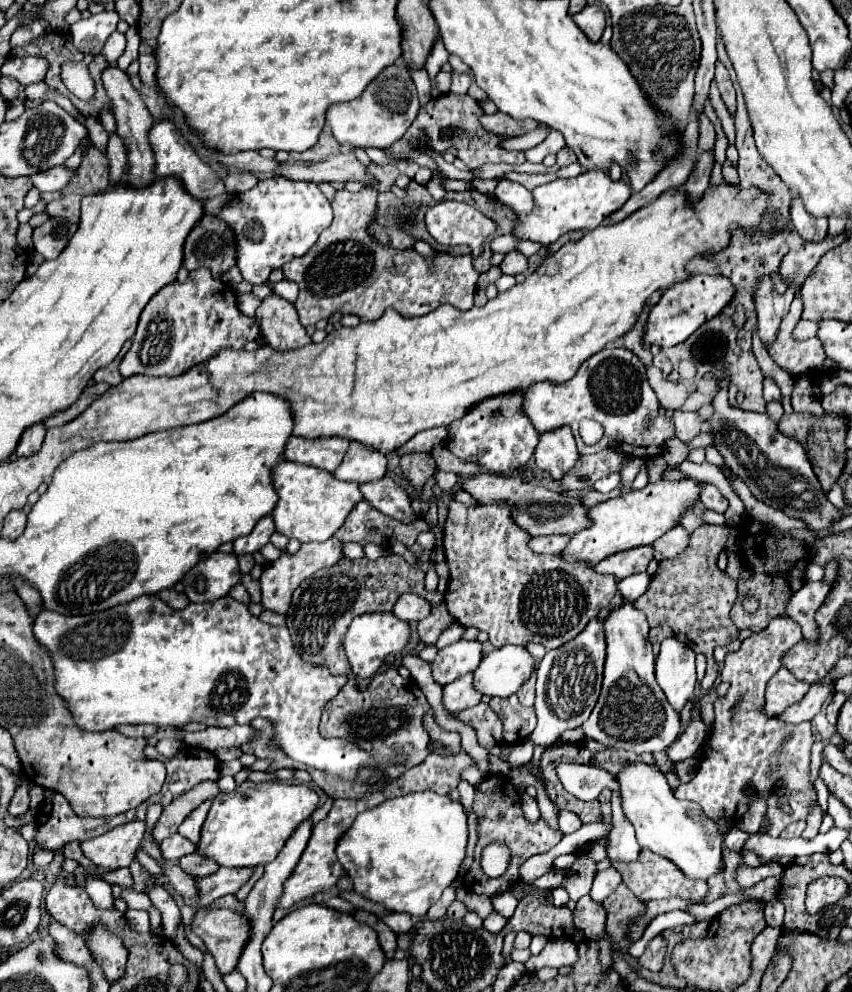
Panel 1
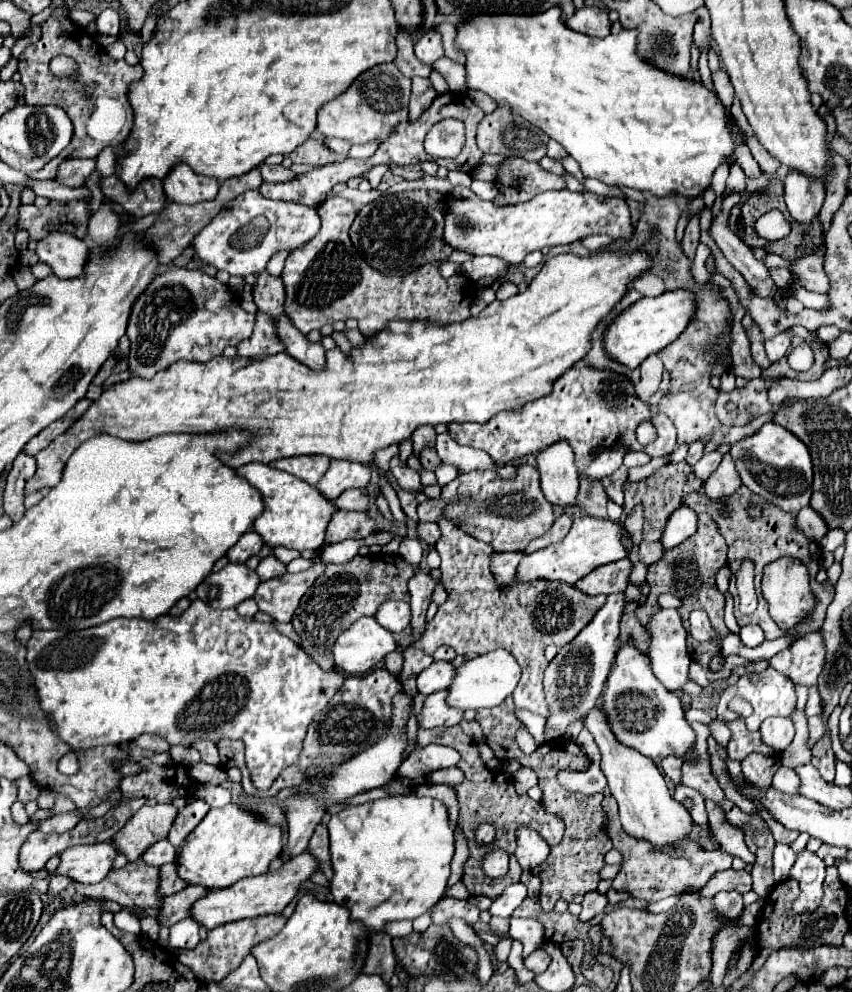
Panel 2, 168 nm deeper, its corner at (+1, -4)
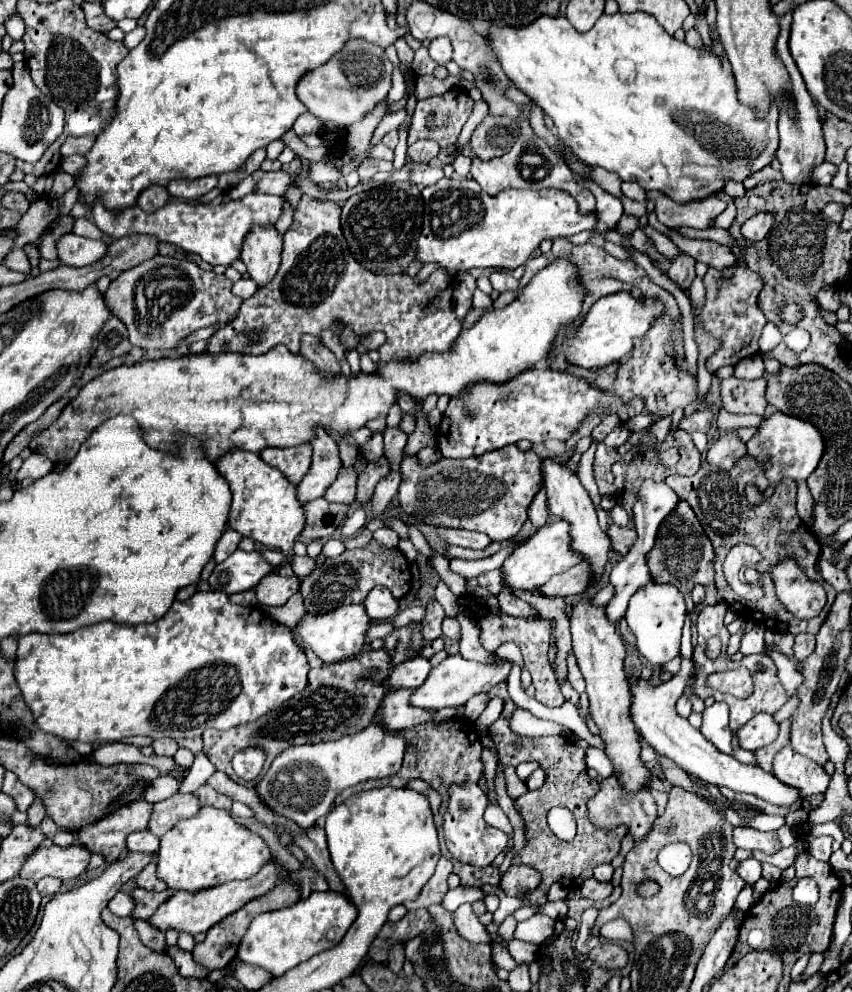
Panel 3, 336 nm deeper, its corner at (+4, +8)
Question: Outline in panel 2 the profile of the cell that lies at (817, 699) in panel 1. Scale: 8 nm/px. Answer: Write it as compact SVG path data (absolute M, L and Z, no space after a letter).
M788 716L766 718L760 728L764 744L772 746L778 752L784 752L794 738L794 720Z

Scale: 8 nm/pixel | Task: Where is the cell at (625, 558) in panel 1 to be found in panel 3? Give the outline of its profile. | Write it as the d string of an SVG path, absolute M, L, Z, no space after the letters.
M577 564L563 574L553 576L539 588L545 598L577 598L587 588L587 564Z

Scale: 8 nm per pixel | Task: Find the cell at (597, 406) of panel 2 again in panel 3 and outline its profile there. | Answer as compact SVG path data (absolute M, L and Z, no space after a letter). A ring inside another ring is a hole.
M531 368L503 384L477 382L449 400L437 430L437 450L445 458L469 458L519 440L539 444L555 438L565 442L597 404L621 406L621 400L595 390L583 378L551 368ZM467 412L473 412L473 418Z

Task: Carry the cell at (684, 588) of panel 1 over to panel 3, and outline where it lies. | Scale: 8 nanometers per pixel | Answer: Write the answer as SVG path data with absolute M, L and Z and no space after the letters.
M679 500L675 510L661 522L653 550L647 554L647 566L655 582L675 584L683 592L691 592L697 582L707 588L707 606L717 604L717 588L713 584L713 544L703 532L695 512L685 500Z

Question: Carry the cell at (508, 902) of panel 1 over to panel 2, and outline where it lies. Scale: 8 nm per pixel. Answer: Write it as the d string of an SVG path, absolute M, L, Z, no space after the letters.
M510 918L510 938L520 940L524 944L524 958L532 954L544 940L540 936L540 924L532 918Z

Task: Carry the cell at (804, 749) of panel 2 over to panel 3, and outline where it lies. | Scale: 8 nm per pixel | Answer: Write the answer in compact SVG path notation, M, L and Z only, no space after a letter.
M765 644L765 654L775 662L775 666L777 666L777 678L781 680L783 688L787 690L787 694L795 694L795 690L797 690L797 688L801 686L801 682L803 682L803 676L797 672L795 664L793 664L783 652L773 650L773 648L769 648L767 644Z

